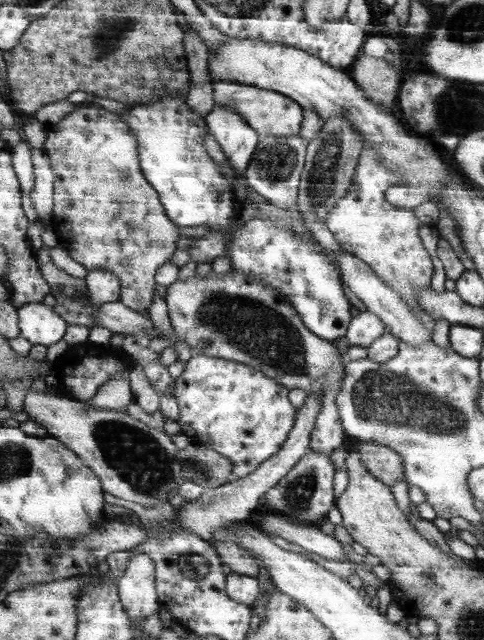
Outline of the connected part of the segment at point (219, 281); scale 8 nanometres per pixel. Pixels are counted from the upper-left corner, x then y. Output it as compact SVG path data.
M230 269L222 276L211 272L202 278L195 274L188 280L177 280L172 286L165 288L165 302L172 328L180 339L188 342L193 356L207 354L209 357L243 362L268 374L286 388L303 389L307 394L319 392L324 406L312 435L312 451L330 456L345 443L347 433L340 410L337 409L336 397L340 395L340 383L347 372L347 360L340 355L340 350L334 342L325 341L325 338L308 329L296 307L285 296L261 280L249 278L235 269Z

